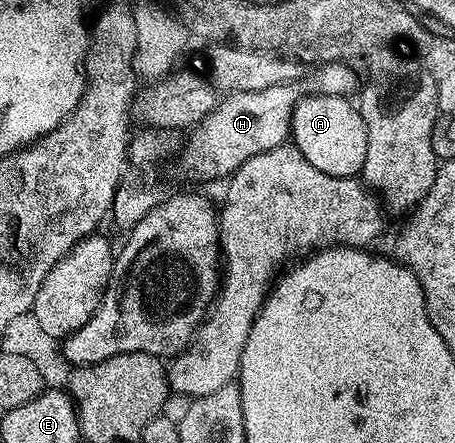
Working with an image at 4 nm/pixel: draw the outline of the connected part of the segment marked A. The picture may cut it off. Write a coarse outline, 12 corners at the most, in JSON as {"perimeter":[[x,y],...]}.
{"perimeter":[[306,95],[290,139],[332,177],[358,177],[362,115],[341,95]]}

